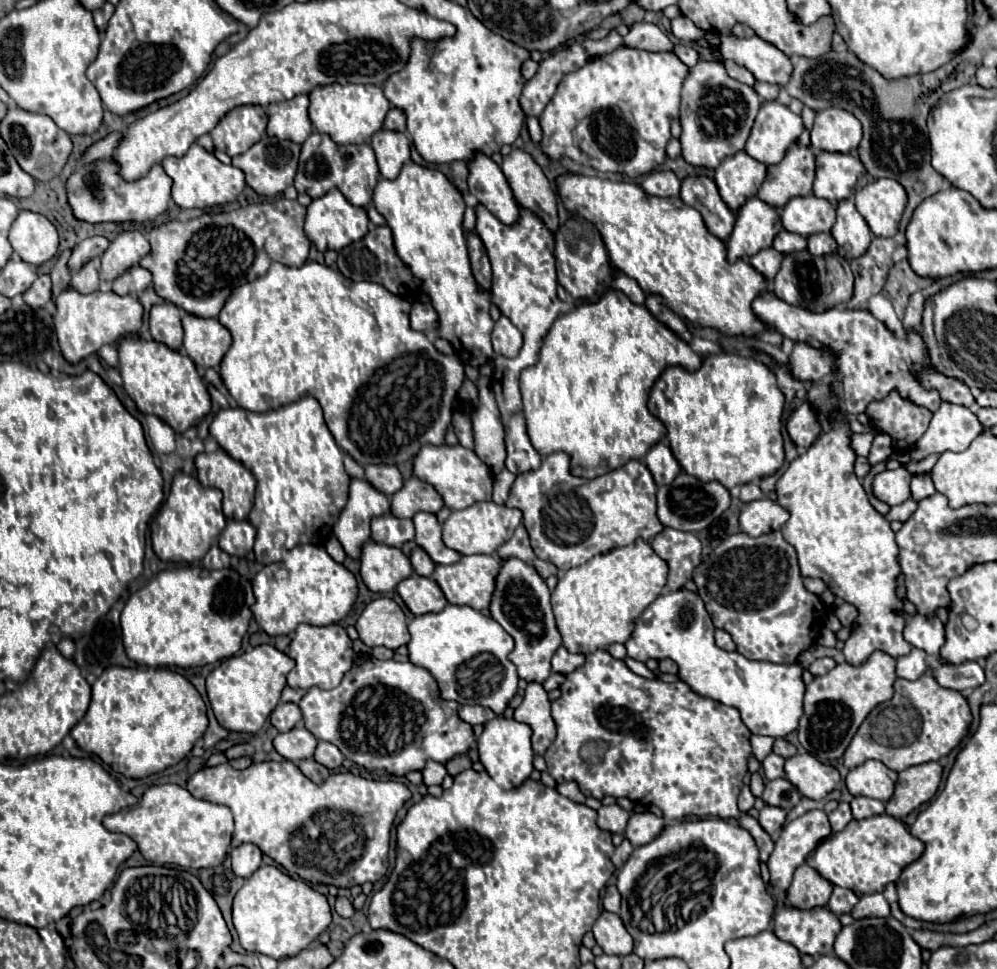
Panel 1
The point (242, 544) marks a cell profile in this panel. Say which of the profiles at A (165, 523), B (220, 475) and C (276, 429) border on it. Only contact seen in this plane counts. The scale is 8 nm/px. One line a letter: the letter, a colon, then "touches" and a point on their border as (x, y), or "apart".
A: touches (221, 531)
B: touches (236, 519)
C: touches (255, 532)

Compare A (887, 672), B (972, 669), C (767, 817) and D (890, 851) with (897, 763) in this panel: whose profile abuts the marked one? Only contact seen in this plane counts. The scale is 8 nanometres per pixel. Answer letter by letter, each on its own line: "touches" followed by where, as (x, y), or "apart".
A: touches (868, 714)
B: touches (945, 687)
C: apart
D: apart

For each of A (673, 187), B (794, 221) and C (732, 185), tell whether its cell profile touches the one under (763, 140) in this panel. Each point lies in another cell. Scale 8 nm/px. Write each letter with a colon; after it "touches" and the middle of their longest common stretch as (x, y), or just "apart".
A: apart
B: apart
C: touches (754, 158)

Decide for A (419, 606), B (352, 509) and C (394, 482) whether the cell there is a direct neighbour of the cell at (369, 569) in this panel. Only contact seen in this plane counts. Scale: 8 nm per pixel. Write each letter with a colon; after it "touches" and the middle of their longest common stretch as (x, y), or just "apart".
A: touches (404, 579)
B: touches (360, 547)
C: apart

